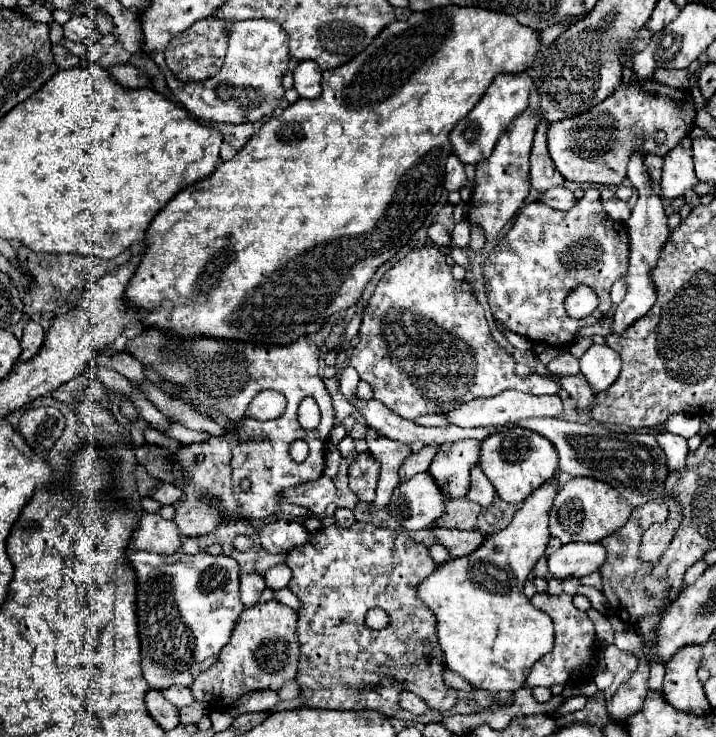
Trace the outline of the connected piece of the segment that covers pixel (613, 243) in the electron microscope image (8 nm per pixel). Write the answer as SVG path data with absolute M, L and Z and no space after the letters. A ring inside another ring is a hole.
M588 188L586 196L576 202L570 212L560 212L544 202L528 204L516 218L514 226L508 234L492 248L490 256L484 260L482 272L488 286L488 302L496 320L500 320L508 330L518 332L530 340L544 342L550 346L564 346L574 338L574 332L582 326L594 324L602 314L612 308L610 288L616 278L620 278L628 270L628 234L626 224L612 220L600 204L600 192L596 188ZM578 286L592 286L600 298L600 306L588 318L574 320L564 310L566 294Z

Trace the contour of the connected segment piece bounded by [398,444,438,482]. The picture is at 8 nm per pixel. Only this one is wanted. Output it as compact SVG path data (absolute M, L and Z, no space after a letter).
M428 444L428 446L424 446L420 452L412 452L412 454L404 460L404 464L400 466L400 470L398 470L400 480L404 482L404 480L412 478L412 476L418 474L418 472L426 472L426 470L430 468L430 462L432 462L432 458L436 456L436 452L438 452L438 444Z

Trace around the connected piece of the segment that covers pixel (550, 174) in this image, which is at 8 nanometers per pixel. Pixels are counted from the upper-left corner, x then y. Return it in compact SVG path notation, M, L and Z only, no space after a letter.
M542 120L534 134L532 154L530 154L530 182L532 186L542 194L554 186L564 186L562 174L554 170L554 162L550 162L548 150L546 150L546 126L548 122Z

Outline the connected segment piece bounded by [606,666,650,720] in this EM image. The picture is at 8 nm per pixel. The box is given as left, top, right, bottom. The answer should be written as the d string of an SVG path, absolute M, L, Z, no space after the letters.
M638 666L638 670L630 676L630 680L618 688L618 692L612 696L610 702L606 702L608 714L614 720L626 720L642 710L644 698L648 694L646 686L648 670L650 670L648 666Z

